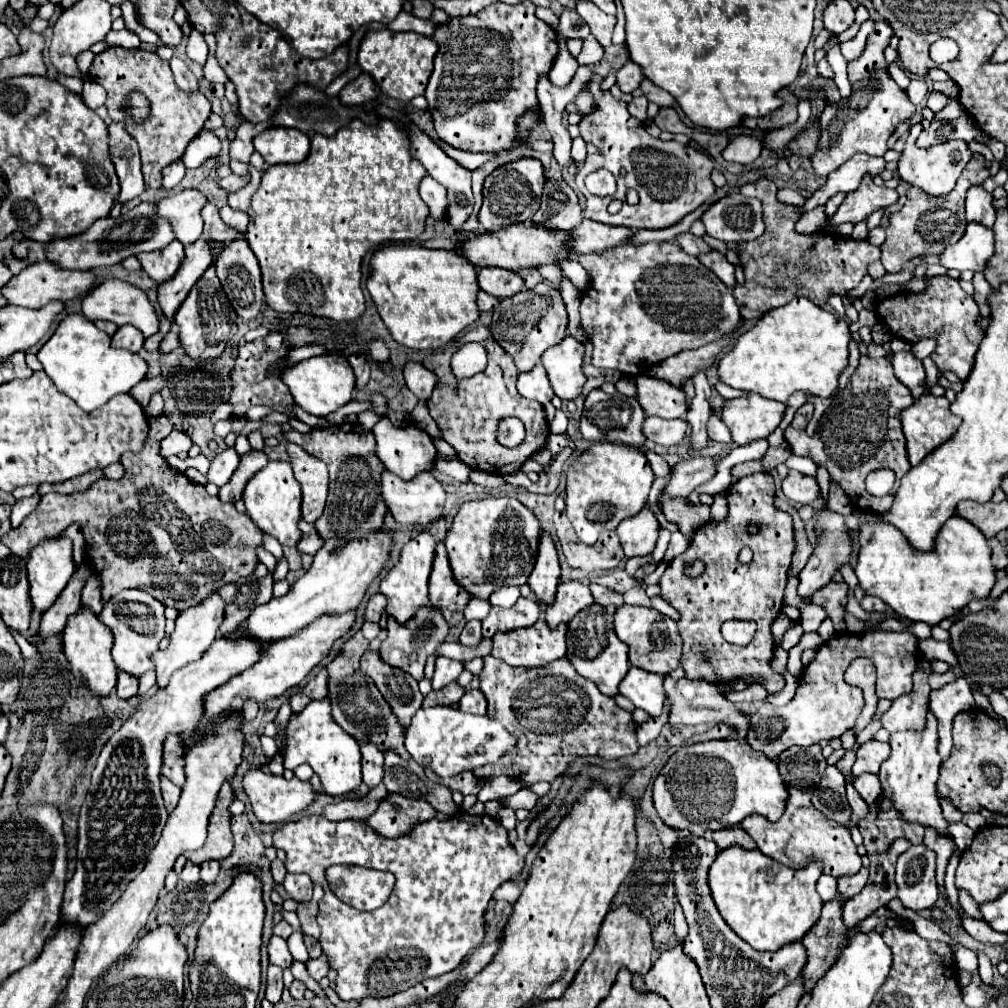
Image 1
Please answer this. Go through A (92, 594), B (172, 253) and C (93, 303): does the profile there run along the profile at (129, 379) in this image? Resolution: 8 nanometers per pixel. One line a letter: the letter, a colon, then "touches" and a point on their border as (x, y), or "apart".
A: apart
B: apart
C: touches (86, 316)

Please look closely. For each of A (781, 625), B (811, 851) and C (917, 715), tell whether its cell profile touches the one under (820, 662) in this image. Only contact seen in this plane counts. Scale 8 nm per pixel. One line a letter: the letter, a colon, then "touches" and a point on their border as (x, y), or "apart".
A: apart
B: touches (794, 746)
C: touches (912, 680)

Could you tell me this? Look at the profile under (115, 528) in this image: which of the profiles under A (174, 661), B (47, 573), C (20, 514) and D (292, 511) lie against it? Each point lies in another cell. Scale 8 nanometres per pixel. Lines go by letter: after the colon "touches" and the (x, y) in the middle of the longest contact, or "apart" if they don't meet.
A: touches (200, 602)
B: touches (38, 543)
C: touches (29, 513)
D: touches (254, 522)

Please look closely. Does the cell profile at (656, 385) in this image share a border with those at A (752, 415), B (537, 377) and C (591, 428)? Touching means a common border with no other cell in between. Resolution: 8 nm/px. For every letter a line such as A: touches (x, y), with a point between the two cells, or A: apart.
A: apart
B: apart
C: touches (641, 406)

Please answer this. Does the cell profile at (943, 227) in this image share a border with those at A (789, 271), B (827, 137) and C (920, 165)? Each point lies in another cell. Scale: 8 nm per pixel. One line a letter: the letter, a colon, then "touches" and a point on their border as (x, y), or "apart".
A: touches (881, 253)
B: apart
C: touches (939, 195)

